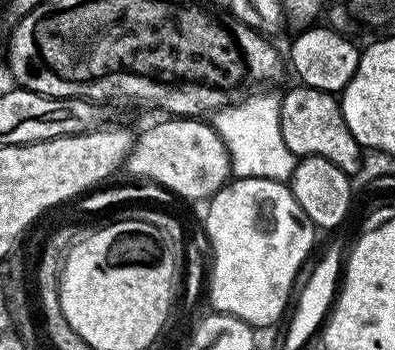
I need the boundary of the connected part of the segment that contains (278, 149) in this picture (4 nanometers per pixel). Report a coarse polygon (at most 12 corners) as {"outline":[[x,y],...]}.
{"outline":[[257,91],[212,114],[234,178],[288,182],[281,97]]}

